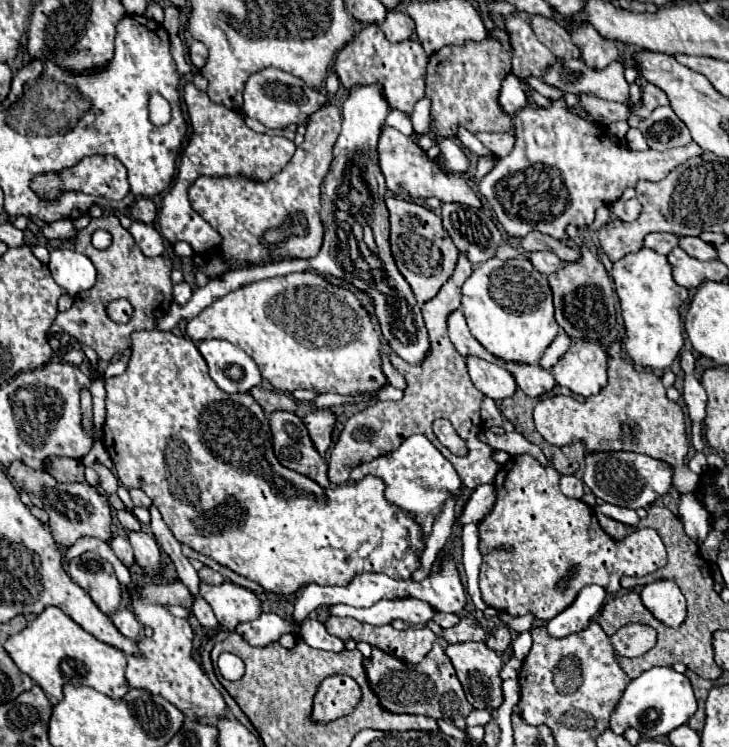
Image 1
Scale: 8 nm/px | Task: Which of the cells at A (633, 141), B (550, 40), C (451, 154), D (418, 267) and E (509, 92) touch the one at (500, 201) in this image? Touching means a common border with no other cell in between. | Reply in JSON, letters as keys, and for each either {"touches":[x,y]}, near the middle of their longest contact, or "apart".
{"A":{"touches":[633,149]},"B":"apart","C":"apart","D":"apart","E":{"touches":[520,109]}}

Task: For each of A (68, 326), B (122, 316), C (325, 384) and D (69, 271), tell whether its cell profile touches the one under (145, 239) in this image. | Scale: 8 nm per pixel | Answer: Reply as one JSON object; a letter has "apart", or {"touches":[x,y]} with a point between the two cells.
{"A":{"touches":[140,248]},"B":"apart","C":"apart","D":"apart"}

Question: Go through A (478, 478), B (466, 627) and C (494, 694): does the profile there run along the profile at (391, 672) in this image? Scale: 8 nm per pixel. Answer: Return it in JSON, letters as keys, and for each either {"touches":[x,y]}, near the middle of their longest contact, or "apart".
{"A":"apart","B":{"touches":[444,638]},"C":{"touches":[457,677]}}

